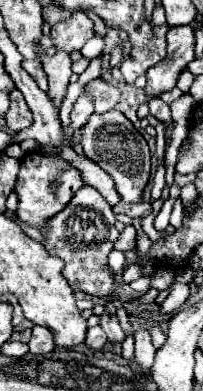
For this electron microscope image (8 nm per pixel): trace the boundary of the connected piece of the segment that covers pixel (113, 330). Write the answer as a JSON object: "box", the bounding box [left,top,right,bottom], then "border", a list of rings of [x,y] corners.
{"box":[99,312,125,344],"border":[[[103,312],[99,326],[105,330],[109,344],[121,344],[121,342],[125,340],[125,332],[123,332],[123,328],[121,328],[117,316],[109,316],[109,314]]]}

